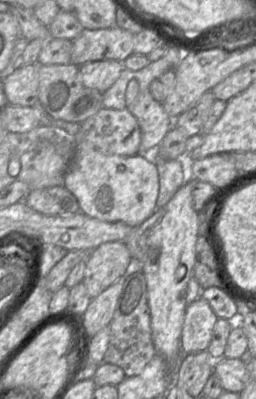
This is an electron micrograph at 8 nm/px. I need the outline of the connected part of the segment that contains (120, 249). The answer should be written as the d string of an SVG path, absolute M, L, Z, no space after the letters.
M124 241L105 242L93 249L86 260L83 283L91 299L122 277L131 260Z

